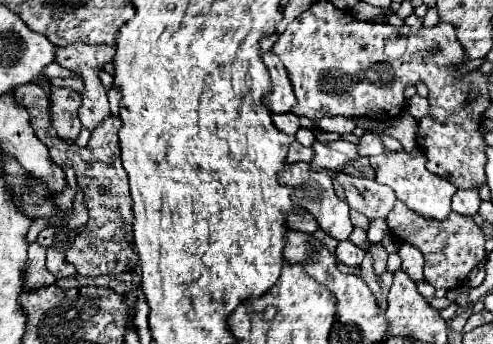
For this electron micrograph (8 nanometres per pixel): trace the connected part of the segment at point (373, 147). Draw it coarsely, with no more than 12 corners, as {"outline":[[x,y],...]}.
{"outline":[[369,131],[359,139],[359,155],[385,151],[381,139]]}

